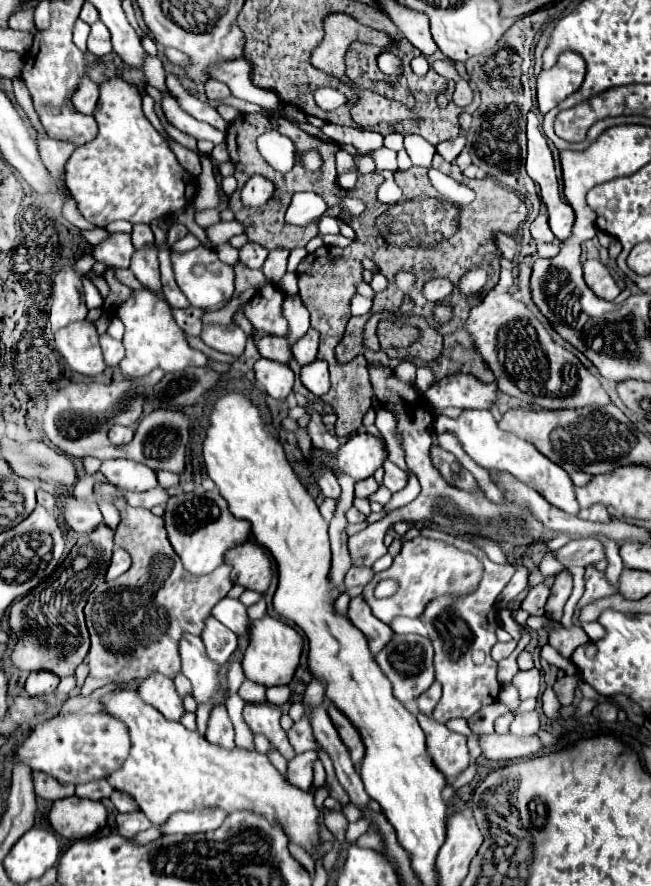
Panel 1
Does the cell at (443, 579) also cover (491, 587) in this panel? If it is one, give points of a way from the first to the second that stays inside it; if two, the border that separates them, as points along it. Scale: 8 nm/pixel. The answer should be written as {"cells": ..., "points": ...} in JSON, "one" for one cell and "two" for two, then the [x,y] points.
{"cells":"two","points":[[430,604],[432,600],[442,596],[468,596],[476,590],[484,577],[484,565],[475,557]]}

